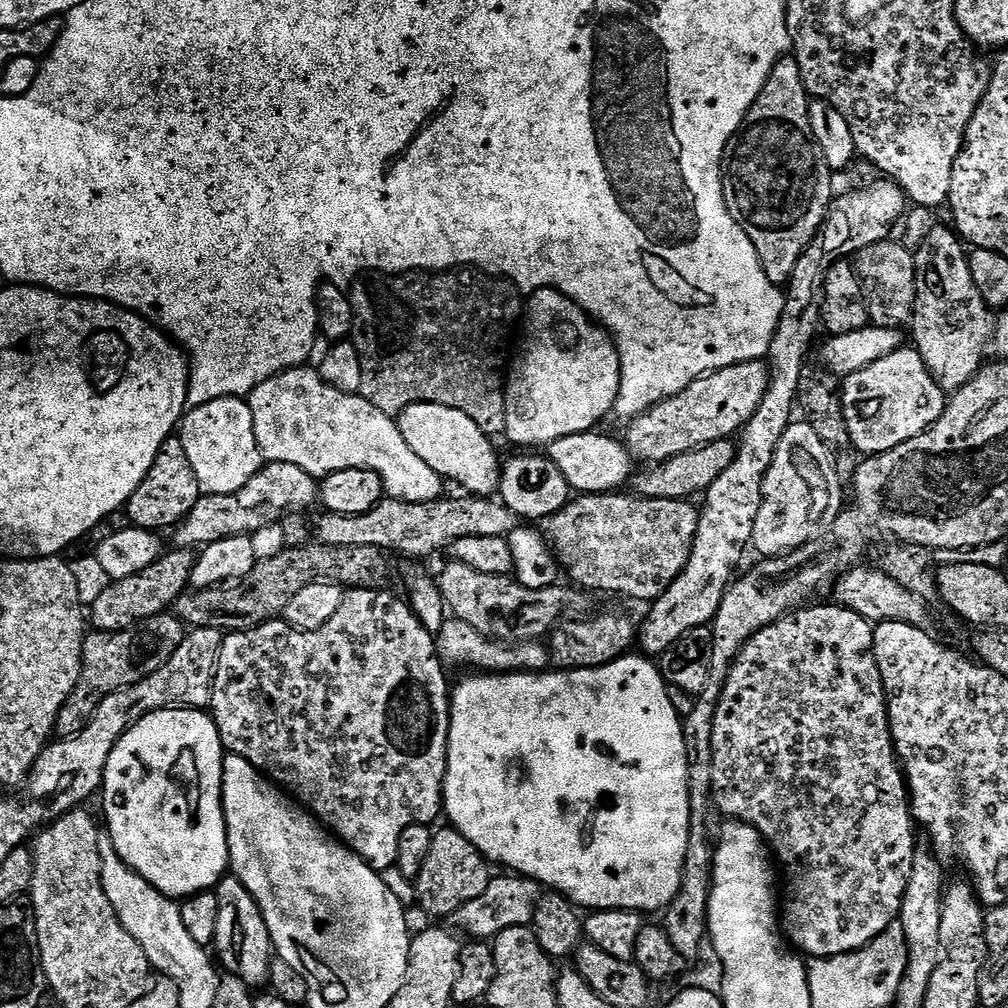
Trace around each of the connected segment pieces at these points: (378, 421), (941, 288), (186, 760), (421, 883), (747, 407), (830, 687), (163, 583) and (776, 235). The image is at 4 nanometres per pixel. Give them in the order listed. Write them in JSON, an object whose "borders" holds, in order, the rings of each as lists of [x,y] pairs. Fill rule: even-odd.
{"borders":[[[[312,366],[291,368],[289,372],[279,372],[266,382],[262,382],[250,393],[250,403],[254,414],[254,430],[258,438],[260,452],[265,461],[274,464],[289,464],[306,470],[306,474],[323,478],[342,470],[370,470],[377,472],[384,483],[384,491],[389,497],[402,498],[406,502],[430,502],[445,495],[446,481],[406,442],[400,433],[400,425],[393,417],[378,410],[362,394],[343,392],[330,386]]],[[[929,227],[922,243],[915,249],[916,258],[916,305],[912,308],[910,329],[917,352],[924,359],[924,365],[932,371],[932,376],[945,390],[955,390],[971,382],[981,371],[984,360],[984,347],[994,336],[994,316],[990,311],[985,293],[977,287],[969,268],[969,253],[964,253],[965,245],[961,237],[951,227]]],[[[168,707],[145,712],[139,718],[141,720],[137,724],[135,721],[114,746],[104,771],[102,797],[104,796],[104,816],[108,819],[108,832],[112,835],[111,847],[119,854],[124,863],[131,866],[142,878],[146,878],[146,882],[150,882],[165,896],[173,898],[197,896],[200,892],[215,889],[217,887],[215,884],[223,878],[224,871],[227,873],[230,868],[228,823],[224,820],[224,761],[226,749],[220,737],[220,732],[216,728],[215,720],[207,711],[201,710],[199,707]]],[[[455,827],[432,832],[432,845],[422,859],[420,874],[414,880],[420,904],[432,916],[448,916],[459,911],[466,902],[476,900],[488,889],[489,861]]],[[[764,360],[735,364],[721,372],[701,376],[677,396],[667,397],[639,417],[638,424],[644,428],[657,428],[662,435],[668,436],[668,444],[656,448],[657,454],[664,456],[660,458],[681,456],[705,448],[707,444],[735,437],[758,410],[767,394],[768,383],[769,365]]],[[[808,606],[795,614],[789,614],[753,634],[727,669],[728,677],[724,680],[724,689],[720,692],[716,713],[712,716],[713,789],[711,788],[715,807],[719,811],[721,808],[726,814],[725,817],[740,820],[758,829],[778,864],[780,859],[779,867],[782,869],[783,879],[784,876],[788,879],[788,889],[785,892],[783,889],[782,892],[783,899],[784,896],[788,899],[782,904],[782,932],[790,941],[791,947],[808,958],[816,958],[821,954],[844,956],[848,952],[856,952],[879,938],[887,928],[893,927],[897,923],[904,901],[904,891],[908,881],[912,879],[912,869],[918,855],[918,828],[912,819],[912,806],[904,769],[899,756],[896,755],[896,746],[892,743],[892,727],[888,721],[888,697],[884,694],[882,674],[876,661],[876,651],[873,649],[873,625],[848,608],[812,607]]],[[[172,550],[169,556],[168,553],[161,555],[156,563],[142,570],[139,576],[109,583],[109,588],[93,602],[92,612],[90,608],[91,623],[93,620],[99,631],[122,634],[118,632],[124,632],[135,624],[143,625],[145,621],[167,613],[189,591],[193,563],[194,556],[191,551]]],[[[795,58],[780,59],[774,66],[770,78],[764,83],[764,89],[756,99],[756,105],[748,113],[746,127],[735,137],[734,143],[726,153],[726,171],[722,176],[724,200],[728,203],[728,209],[736,224],[742,226],[742,230],[756,247],[761,266],[772,279],[772,283],[777,286],[790,280],[799,256],[824,225],[834,199],[834,169],[826,162],[822,146],[818,146],[814,138],[808,113],[809,103],[810,93],[800,73],[799,62]]]]}

